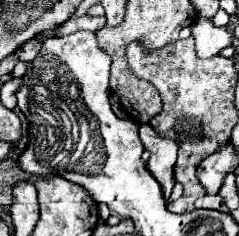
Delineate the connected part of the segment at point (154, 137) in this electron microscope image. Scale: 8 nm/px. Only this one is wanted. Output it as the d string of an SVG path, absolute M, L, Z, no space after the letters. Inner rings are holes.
M141 125L139 137L141 137L143 147L151 153L151 157L147 161L147 169L161 185L163 197L169 199L173 183L175 183L173 181L173 165L177 161L177 143L157 135L151 125Z

